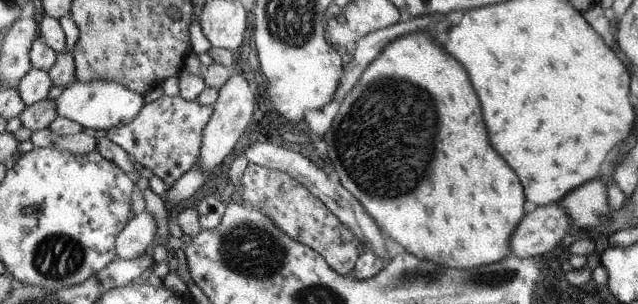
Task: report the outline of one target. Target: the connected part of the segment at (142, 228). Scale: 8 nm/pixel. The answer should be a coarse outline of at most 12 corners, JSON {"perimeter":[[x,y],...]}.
{"perimeter":[[144,210],[119,236],[119,257],[132,260],[156,244],[155,219]]}

